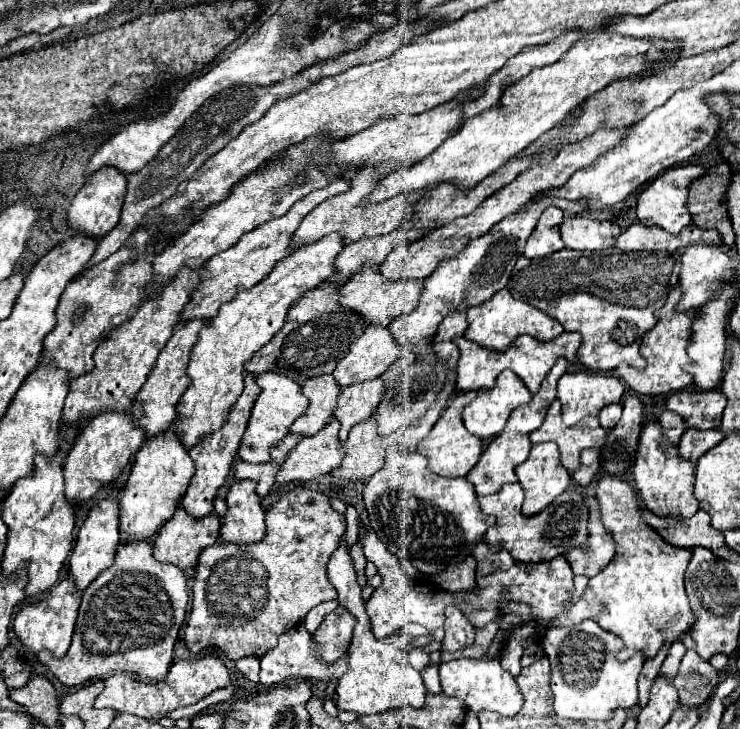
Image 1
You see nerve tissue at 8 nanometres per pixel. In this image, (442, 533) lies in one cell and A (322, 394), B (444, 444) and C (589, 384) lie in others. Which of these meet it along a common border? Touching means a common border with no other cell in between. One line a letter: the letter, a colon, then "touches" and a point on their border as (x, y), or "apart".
A: apart
B: touches (437, 473)
C: apart

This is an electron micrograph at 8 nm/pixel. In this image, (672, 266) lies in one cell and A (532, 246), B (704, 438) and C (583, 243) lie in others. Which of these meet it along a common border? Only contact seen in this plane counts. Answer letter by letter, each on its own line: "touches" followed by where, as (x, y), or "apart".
A: touches (542, 257)
B: apart
C: touches (588, 250)

